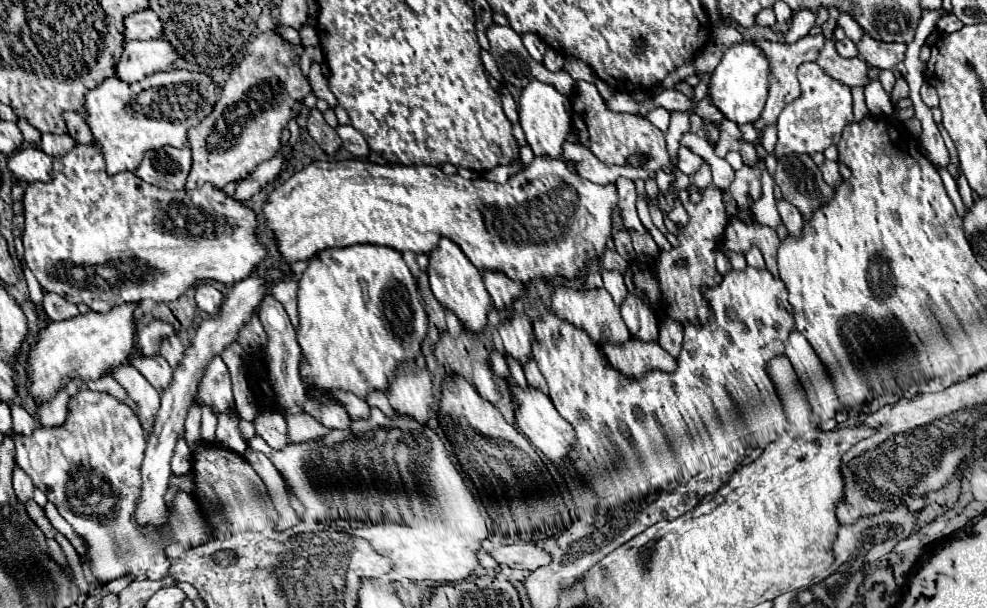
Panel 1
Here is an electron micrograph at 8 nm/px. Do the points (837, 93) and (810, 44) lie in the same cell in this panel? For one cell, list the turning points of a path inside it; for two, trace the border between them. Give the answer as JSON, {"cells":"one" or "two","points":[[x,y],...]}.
{"cells":"two","points":[[776,124],[781,111],[800,95],[799,80],[796,76],[797,67],[807,61],[816,62]]}

